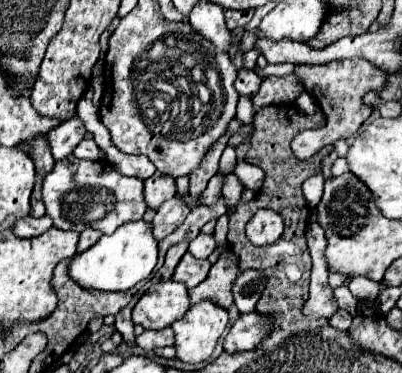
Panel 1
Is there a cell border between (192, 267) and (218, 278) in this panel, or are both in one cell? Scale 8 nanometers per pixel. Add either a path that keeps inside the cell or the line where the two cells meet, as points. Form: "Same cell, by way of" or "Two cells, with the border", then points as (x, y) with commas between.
Two cells, with the border (189, 291), (192, 288), (198, 286), (198, 284), (200, 284), (202, 280), (206, 279), (206, 276), (208, 276), (209, 274), (211, 265)

